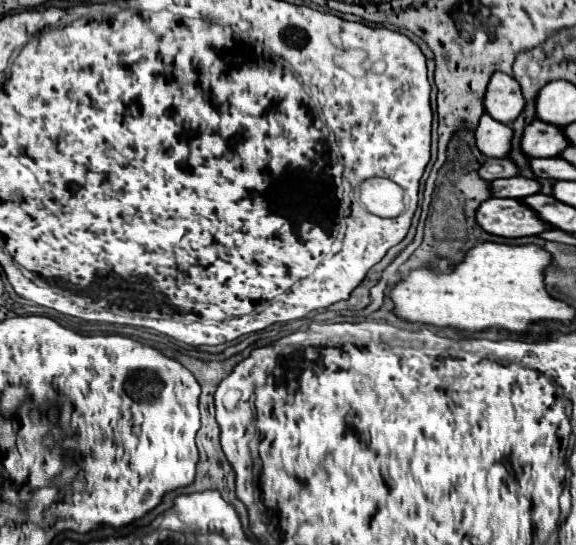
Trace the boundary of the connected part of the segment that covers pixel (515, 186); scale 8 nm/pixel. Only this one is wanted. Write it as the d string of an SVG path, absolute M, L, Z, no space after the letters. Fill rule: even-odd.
M500 178L492 182L492 196L496 198L526 198L540 190L540 182L536 178Z

